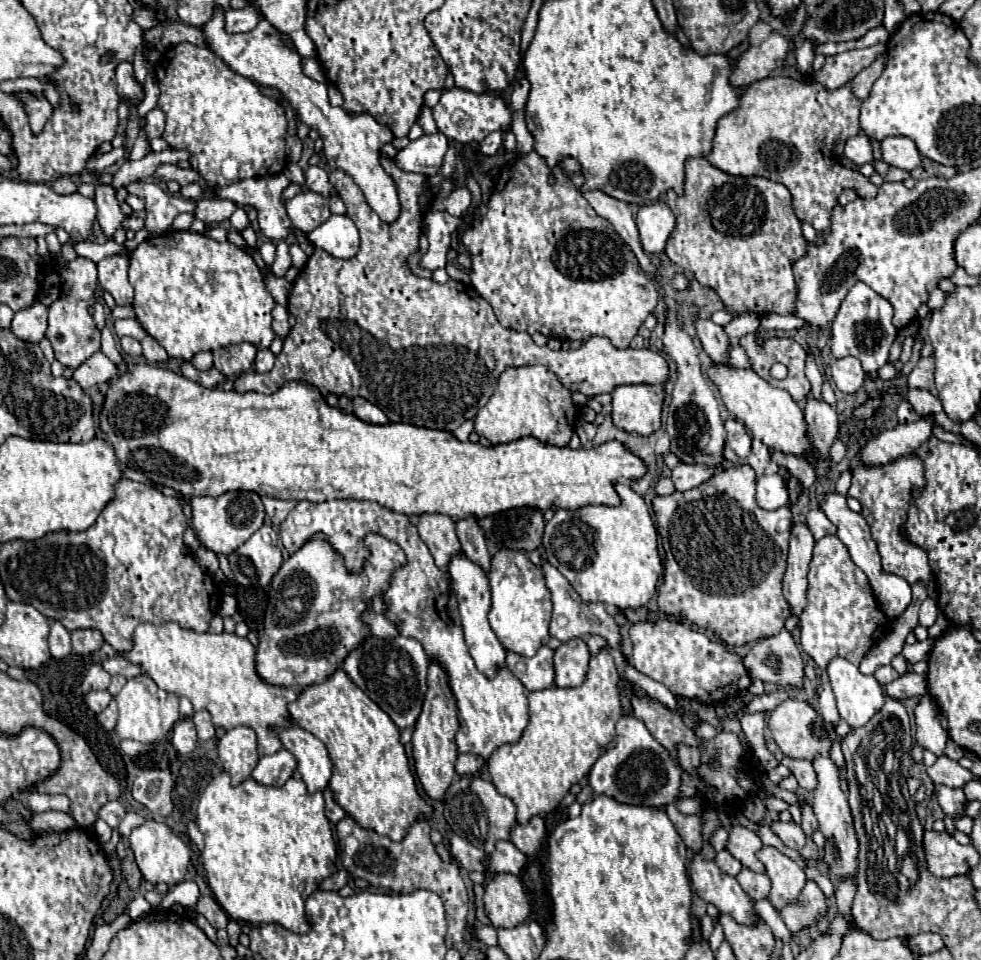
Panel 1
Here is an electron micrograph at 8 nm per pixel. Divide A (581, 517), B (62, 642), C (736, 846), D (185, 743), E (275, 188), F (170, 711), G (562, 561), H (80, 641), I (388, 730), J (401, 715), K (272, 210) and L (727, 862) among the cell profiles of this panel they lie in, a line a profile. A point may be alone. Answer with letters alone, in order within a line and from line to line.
A G
B
C
D
E K
F
H
I
J
L

